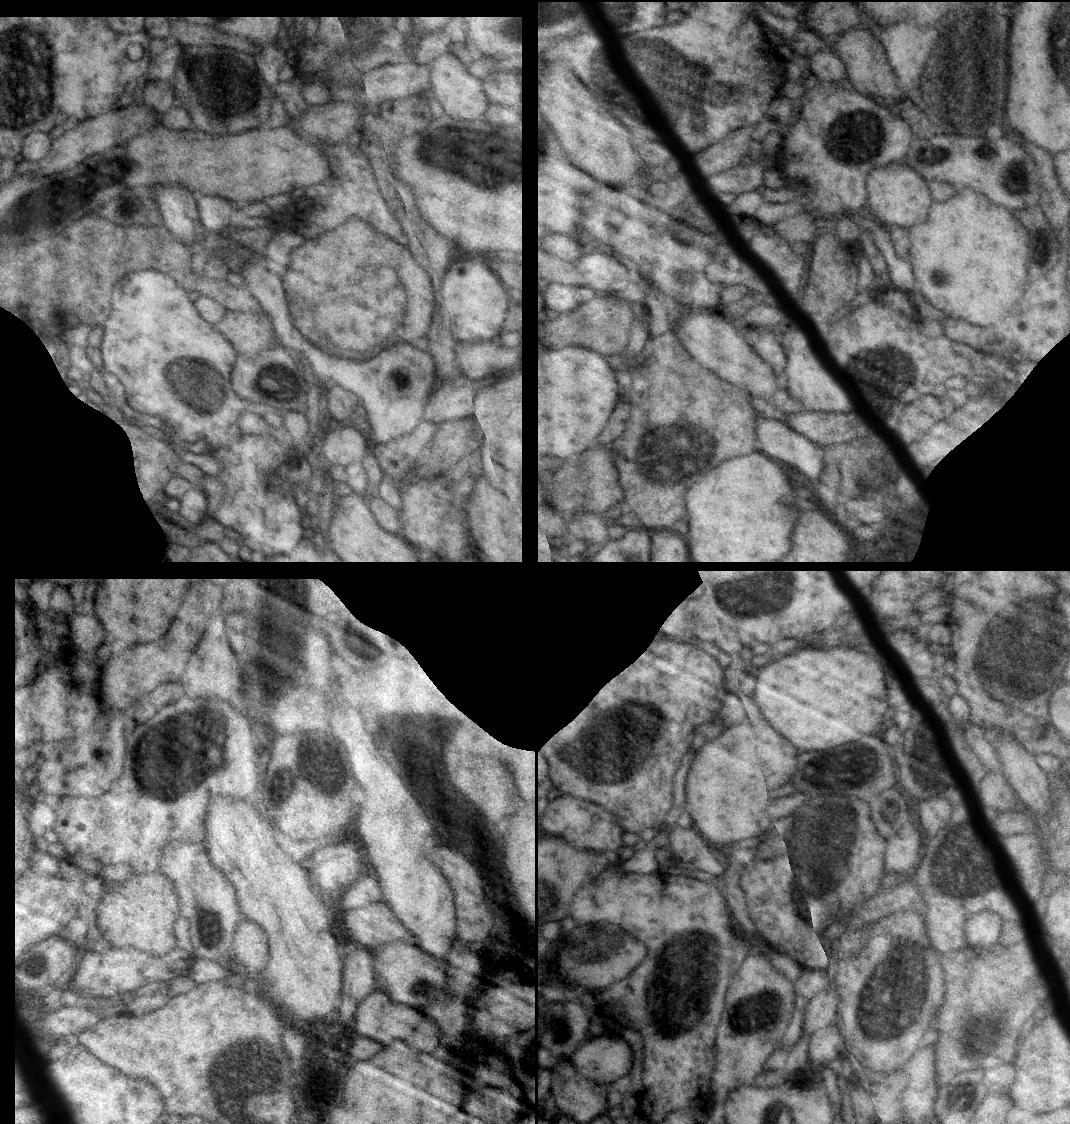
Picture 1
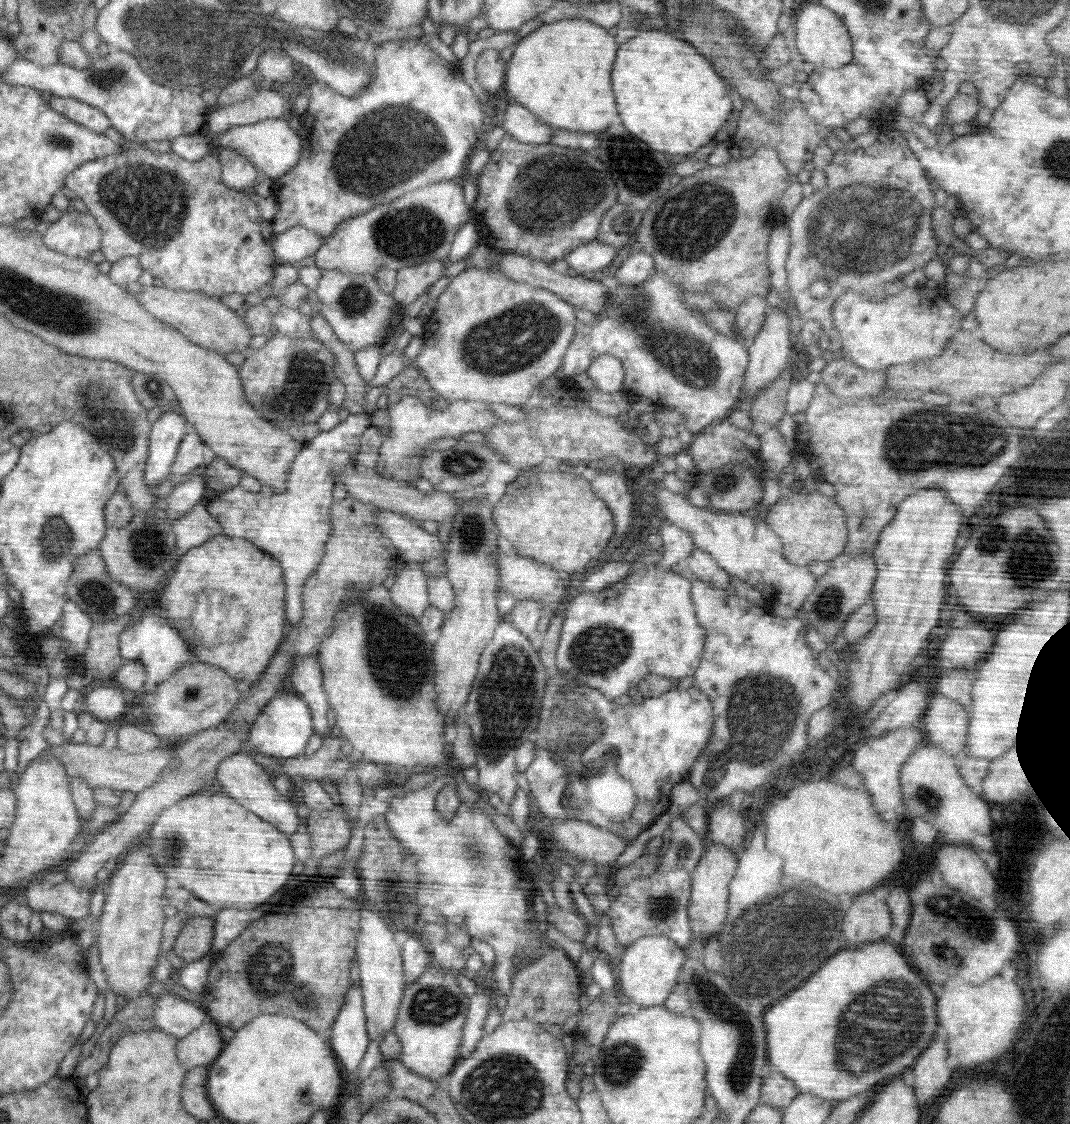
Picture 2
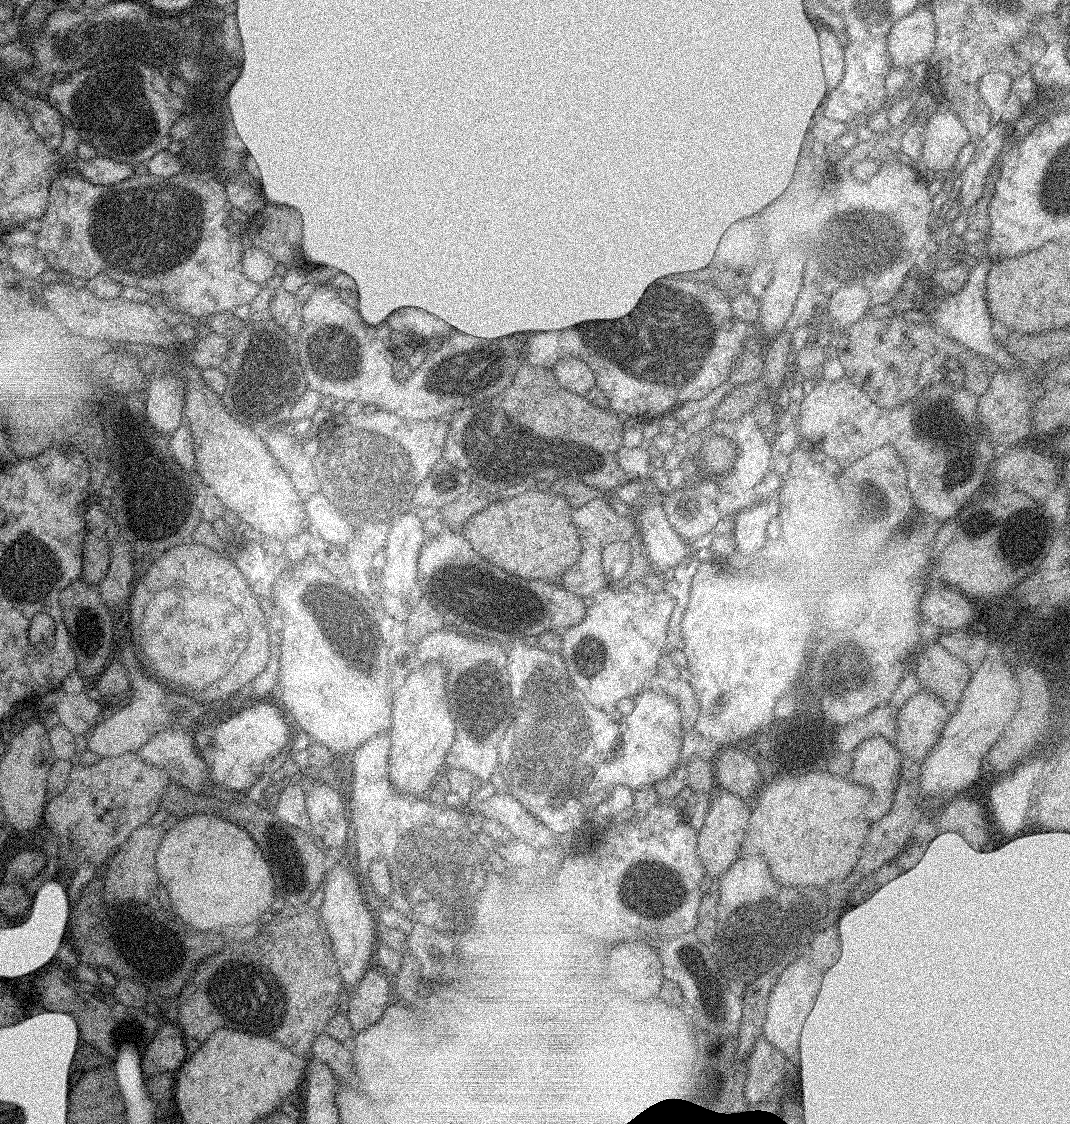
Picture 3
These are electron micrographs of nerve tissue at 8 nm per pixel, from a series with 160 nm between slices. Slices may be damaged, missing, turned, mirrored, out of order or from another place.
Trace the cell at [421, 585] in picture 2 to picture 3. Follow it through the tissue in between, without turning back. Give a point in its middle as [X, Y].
[400, 577]

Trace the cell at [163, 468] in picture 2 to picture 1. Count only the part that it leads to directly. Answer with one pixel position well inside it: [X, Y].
[179, 206]

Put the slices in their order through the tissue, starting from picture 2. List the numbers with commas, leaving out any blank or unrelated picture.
2, 1, 3

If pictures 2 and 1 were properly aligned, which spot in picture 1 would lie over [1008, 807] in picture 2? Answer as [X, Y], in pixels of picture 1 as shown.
[502, 937]

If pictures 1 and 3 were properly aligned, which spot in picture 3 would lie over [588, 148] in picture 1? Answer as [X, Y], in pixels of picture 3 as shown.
[418, 726]

